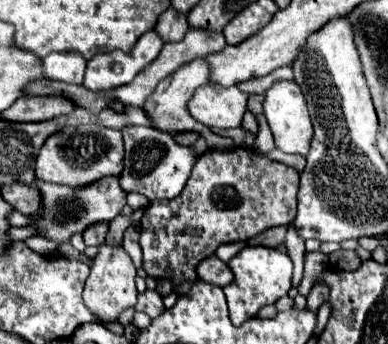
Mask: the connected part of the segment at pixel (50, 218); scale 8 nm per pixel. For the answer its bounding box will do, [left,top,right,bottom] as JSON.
[32,177,126,243]

